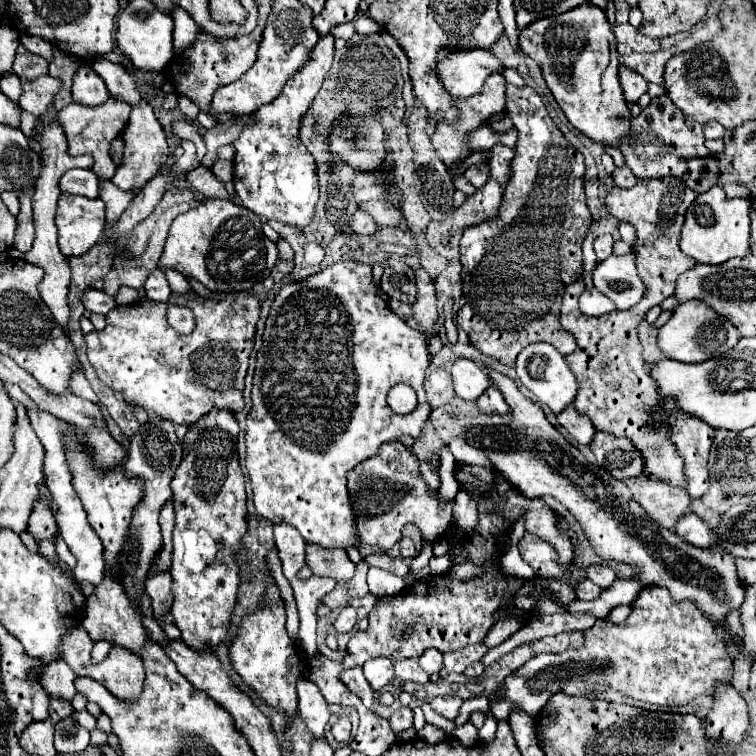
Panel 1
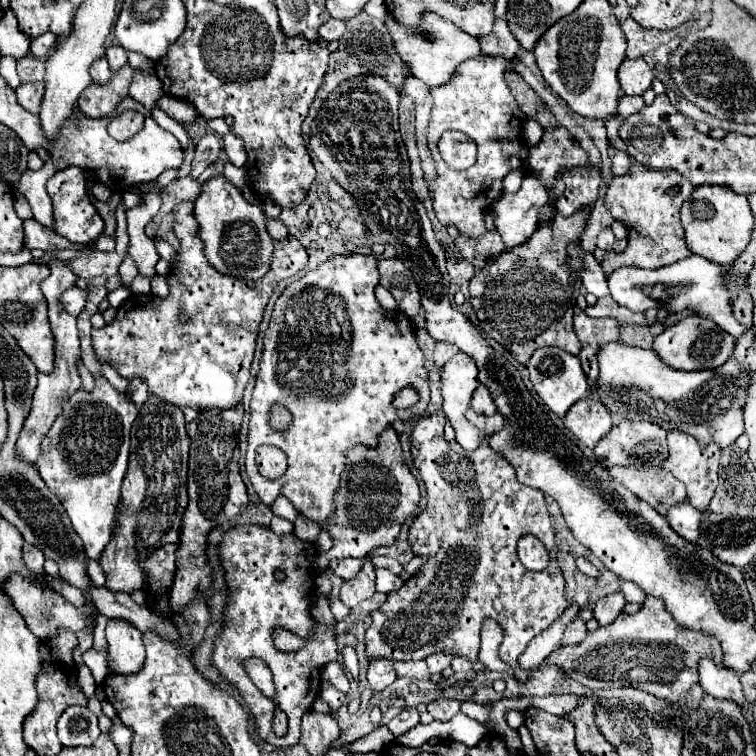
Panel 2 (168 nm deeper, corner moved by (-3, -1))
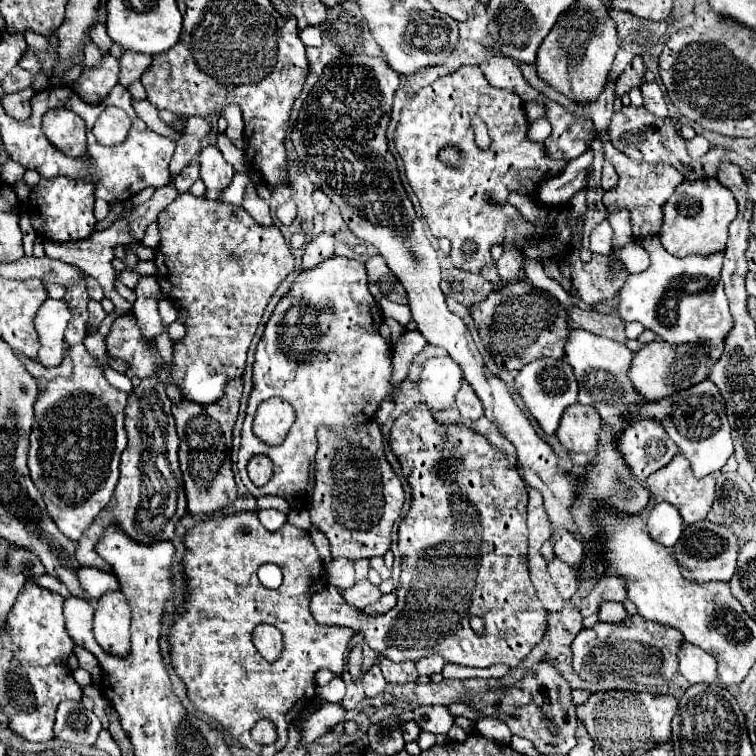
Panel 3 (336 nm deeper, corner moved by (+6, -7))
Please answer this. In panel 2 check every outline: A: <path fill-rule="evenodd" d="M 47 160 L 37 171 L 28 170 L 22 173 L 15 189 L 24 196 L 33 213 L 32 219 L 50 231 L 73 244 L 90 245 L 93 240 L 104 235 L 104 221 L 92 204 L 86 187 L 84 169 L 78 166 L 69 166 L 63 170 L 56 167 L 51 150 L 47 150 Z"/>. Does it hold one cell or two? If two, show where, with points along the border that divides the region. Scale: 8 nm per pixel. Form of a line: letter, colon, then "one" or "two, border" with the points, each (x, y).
A: two, border (58, 169), (46, 182), (45, 186), (52, 203), (54, 230)

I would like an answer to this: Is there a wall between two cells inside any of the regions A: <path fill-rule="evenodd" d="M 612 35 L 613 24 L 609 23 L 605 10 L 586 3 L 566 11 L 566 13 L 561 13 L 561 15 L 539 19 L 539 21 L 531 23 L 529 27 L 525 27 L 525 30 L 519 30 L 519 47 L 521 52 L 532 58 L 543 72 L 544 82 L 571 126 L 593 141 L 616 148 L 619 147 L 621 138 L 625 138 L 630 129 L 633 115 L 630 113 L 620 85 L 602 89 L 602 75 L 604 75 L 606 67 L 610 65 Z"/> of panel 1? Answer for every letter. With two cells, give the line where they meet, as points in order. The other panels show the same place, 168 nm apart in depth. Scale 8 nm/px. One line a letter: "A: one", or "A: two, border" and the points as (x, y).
A: one

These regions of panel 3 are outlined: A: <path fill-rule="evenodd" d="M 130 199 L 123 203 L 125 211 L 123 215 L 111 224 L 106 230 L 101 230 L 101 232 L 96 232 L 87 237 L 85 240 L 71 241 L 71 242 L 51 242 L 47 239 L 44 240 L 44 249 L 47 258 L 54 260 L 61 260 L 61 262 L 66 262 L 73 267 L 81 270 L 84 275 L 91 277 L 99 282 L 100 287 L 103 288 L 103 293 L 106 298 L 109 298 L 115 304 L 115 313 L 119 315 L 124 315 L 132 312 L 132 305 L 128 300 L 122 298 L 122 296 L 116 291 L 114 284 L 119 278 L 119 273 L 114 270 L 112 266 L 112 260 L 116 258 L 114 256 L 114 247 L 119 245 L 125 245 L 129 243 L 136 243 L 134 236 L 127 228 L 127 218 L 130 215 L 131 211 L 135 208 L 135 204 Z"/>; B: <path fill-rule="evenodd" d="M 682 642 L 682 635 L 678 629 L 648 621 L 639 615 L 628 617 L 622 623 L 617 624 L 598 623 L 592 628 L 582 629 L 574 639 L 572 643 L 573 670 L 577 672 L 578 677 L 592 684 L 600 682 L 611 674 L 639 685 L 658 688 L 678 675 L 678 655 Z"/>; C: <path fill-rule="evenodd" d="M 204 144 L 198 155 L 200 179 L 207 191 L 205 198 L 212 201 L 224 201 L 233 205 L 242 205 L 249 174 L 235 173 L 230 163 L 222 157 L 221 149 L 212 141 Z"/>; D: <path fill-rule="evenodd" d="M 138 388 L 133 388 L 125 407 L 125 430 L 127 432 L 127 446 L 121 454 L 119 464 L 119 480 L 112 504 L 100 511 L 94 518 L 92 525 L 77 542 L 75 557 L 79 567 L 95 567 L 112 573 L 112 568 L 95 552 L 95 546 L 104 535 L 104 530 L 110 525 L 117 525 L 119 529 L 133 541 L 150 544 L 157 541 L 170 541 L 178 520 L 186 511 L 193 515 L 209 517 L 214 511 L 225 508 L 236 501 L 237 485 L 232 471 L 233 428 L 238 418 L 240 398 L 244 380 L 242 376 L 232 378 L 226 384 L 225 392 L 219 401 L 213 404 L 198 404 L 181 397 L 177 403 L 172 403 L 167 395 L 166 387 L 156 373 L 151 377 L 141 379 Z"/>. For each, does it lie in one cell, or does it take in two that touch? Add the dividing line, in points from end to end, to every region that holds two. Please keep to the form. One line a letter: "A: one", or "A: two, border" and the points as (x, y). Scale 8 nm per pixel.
A: one
B: one
C: two, border (235, 173), (231, 182), (219, 193), (221, 200)
D: two, border (173, 403), (170, 411), (173, 416), (178, 439), (176, 453), (187, 510)

